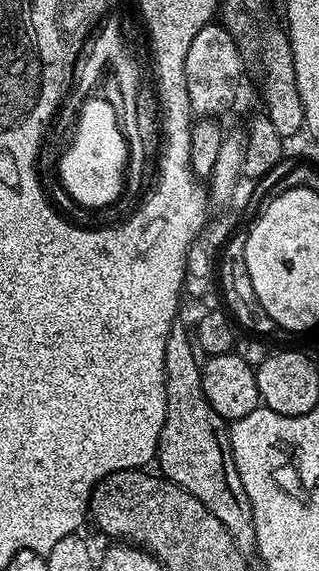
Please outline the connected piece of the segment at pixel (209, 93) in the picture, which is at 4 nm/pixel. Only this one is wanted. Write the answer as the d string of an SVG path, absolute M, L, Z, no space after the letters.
M210 23L206 27L202 27L202 31L198 31L198 35L194 35L194 43L190 43L190 51L186 51L186 91L190 91L190 107L193 114L200 119L216 119L224 113L236 101L236 92L240 89L240 65L242 69L242 58L240 55L240 48L236 46L236 40L229 35L228 30L224 28L223 24Z

